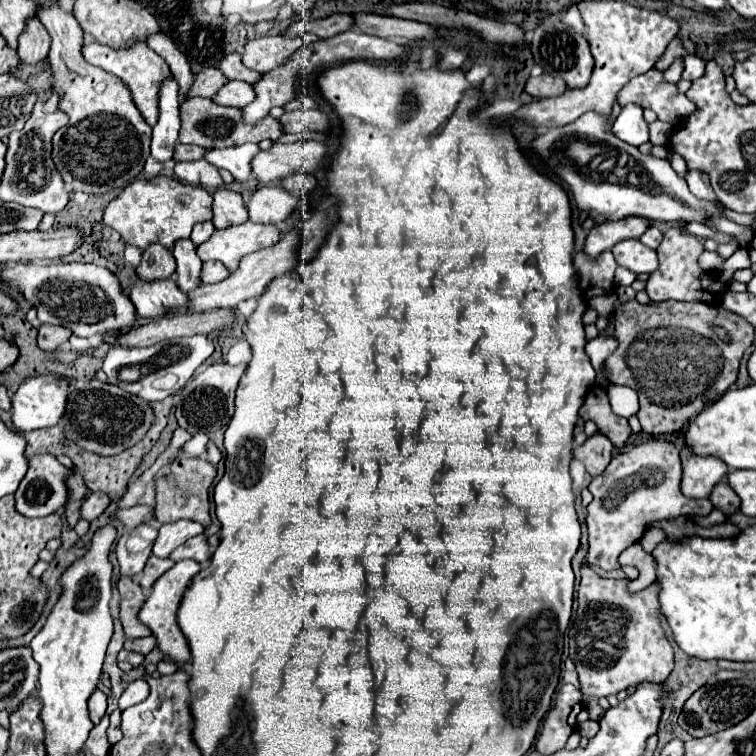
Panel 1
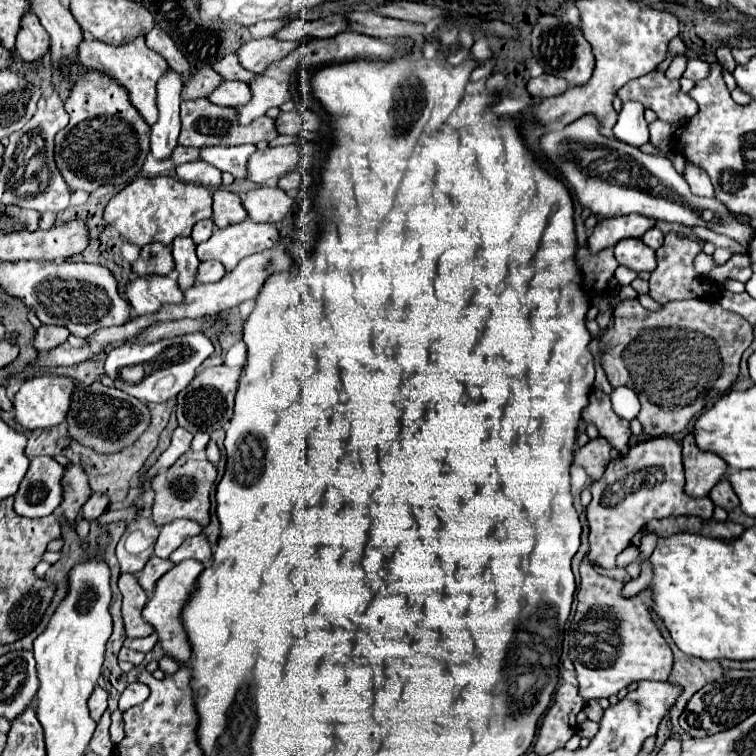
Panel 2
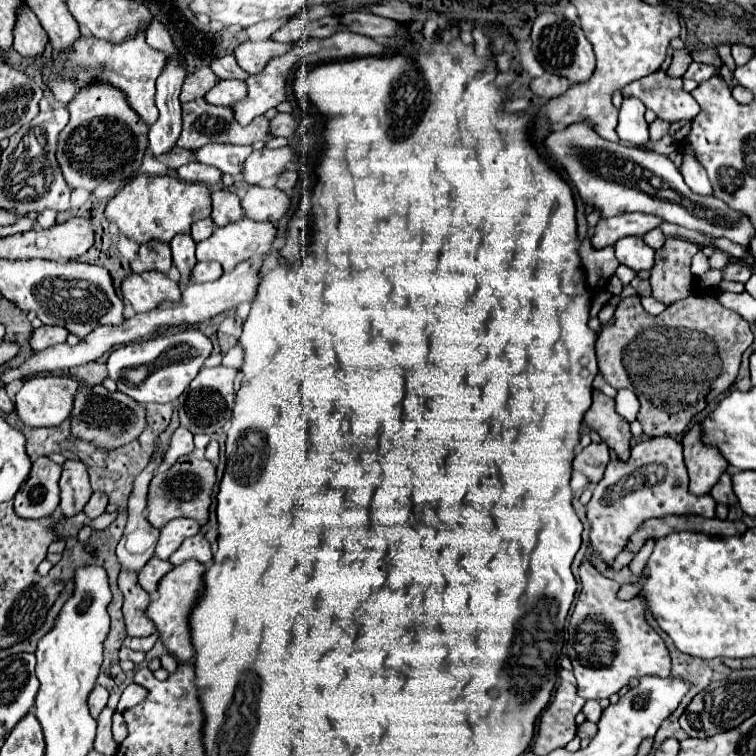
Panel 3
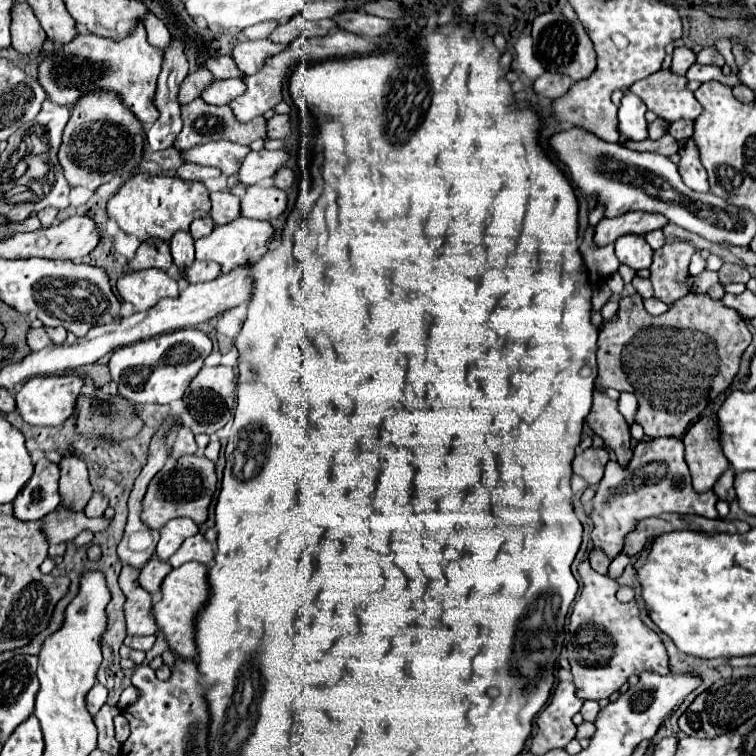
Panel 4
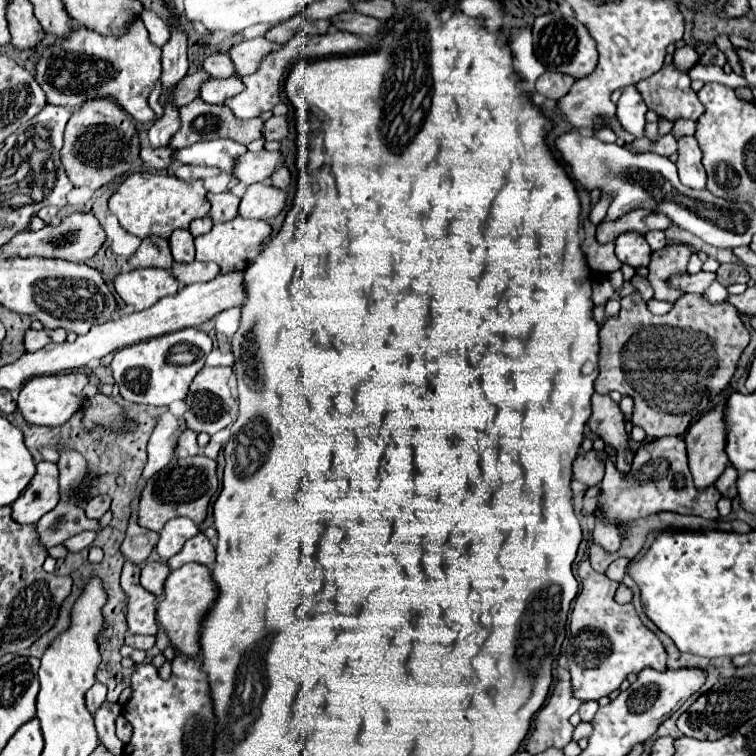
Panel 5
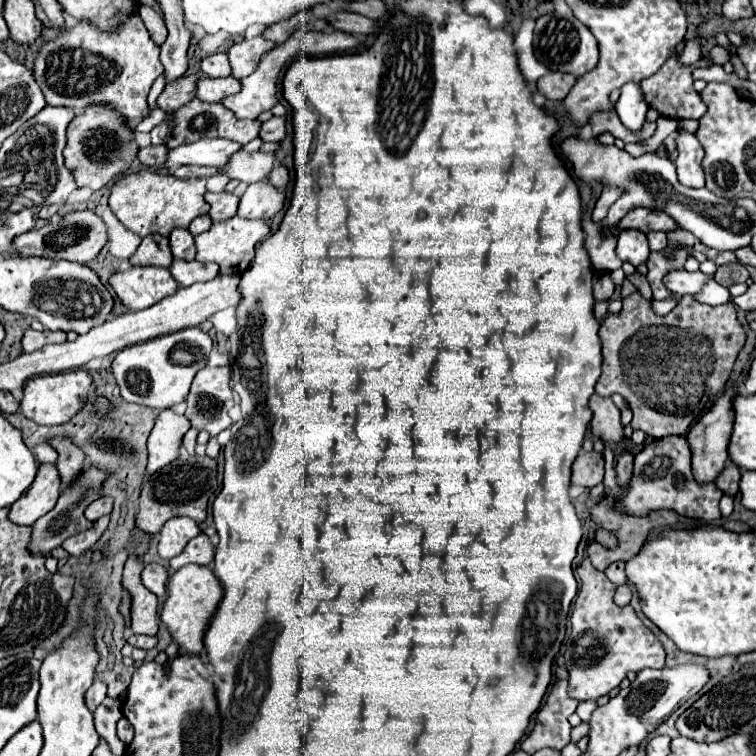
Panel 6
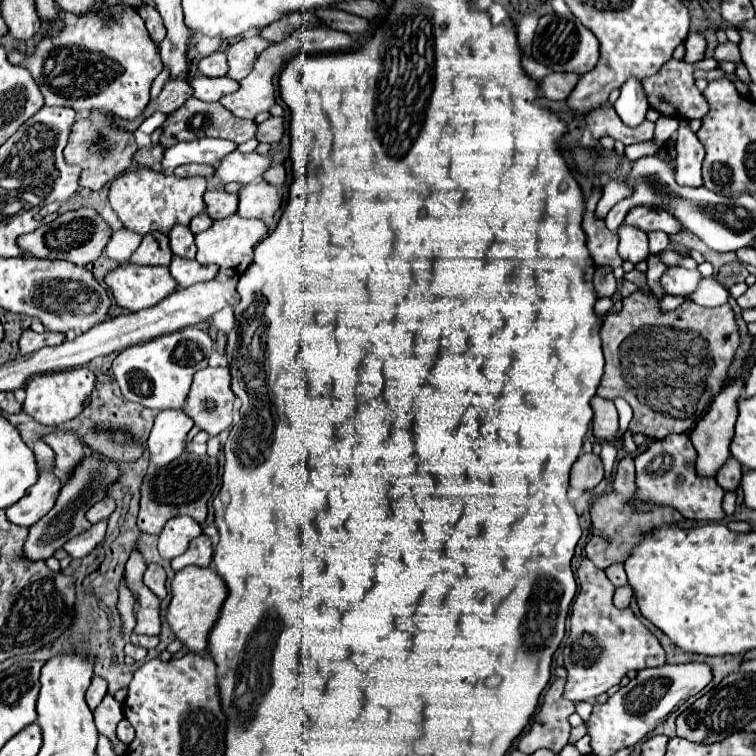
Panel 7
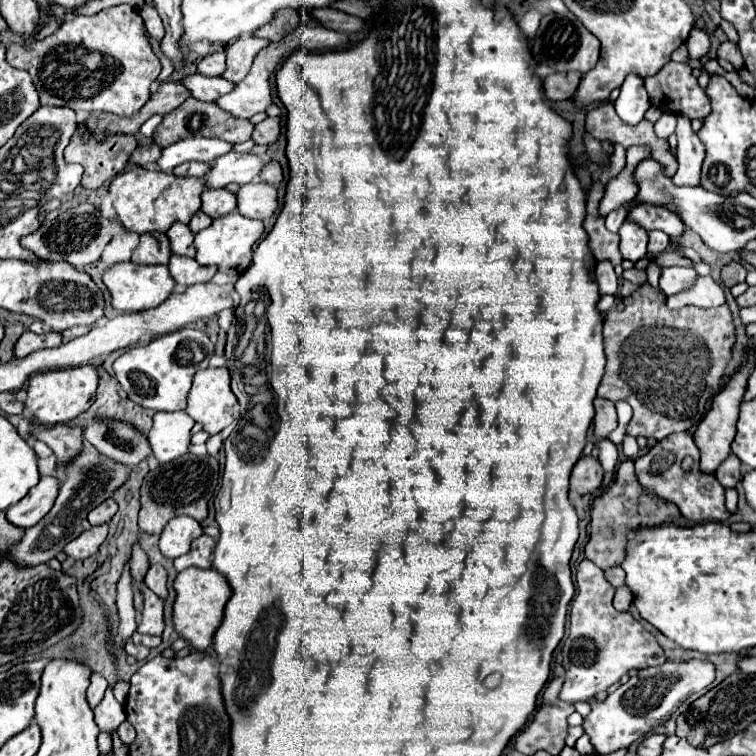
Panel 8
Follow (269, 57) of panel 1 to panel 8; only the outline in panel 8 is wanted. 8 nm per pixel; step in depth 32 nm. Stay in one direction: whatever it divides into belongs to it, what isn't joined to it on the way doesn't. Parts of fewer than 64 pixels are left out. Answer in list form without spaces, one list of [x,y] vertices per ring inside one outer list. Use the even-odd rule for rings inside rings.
[[[242,36],[238,38],[228,50],[226,50],[226,72],[224,78],[230,82],[240,82],[248,74],[248,68],[252,68],[252,60],[260,52],[260,48],[266,48],[268,40],[260,40],[258,36]]]

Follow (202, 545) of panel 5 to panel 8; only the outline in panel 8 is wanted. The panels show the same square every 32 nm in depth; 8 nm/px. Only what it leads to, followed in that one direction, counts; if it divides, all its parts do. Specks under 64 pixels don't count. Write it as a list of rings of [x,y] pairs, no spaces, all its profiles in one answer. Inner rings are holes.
[[[206,534],[196,538],[190,546],[190,550],[184,556],[178,556],[174,560],[174,568],[180,572],[184,568],[196,566],[196,568],[212,568],[212,550],[214,550],[214,540]]]

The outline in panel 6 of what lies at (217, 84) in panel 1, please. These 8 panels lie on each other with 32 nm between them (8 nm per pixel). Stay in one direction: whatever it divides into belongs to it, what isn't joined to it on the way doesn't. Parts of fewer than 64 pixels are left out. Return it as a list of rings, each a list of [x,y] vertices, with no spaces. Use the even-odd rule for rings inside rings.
[[[204,74],[184,76],[172,84],[166,84],[164,92],[158,98],[158,106],[168,112],[168,110],[176,110],[176,108],[182,108],[184,104],[188,104],[188,100],[192,100],[196,94],[196,84],[200,78],[204,78]]]

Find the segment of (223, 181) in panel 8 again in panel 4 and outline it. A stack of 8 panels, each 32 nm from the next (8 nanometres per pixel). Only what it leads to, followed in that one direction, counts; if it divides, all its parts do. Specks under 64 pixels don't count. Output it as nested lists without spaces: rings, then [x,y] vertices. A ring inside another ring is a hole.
[[[258,150],[258,152],[250,152],[244,158],[244,164],[240,166],[238,178],[244,184],[258,184],[264,178],[274,176],[280,168],[284,168],[290,160],[290,152],[288,150]]]

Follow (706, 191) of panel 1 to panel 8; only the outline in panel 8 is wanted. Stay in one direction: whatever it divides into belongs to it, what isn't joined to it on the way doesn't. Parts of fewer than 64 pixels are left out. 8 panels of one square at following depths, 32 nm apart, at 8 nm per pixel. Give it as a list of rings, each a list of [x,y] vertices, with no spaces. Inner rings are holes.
[[[678,114],[678,146],[676,146],[676,160],[678,170],[674,174],[674,184],[678,186],[698,186],[700,184],[700,166],[704,160],[704,144],[690,128],[690,118]]]

